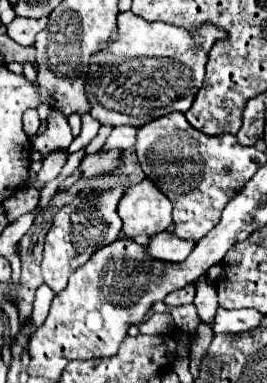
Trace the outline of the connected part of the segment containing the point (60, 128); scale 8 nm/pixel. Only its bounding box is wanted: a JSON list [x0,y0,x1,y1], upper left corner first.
[30,109,74,158]

